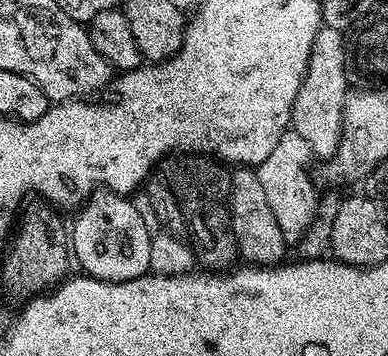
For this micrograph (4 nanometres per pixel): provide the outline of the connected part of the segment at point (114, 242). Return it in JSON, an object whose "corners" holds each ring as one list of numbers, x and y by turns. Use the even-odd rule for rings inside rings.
{"corners":[[100,189,89,195,79,208,80,216,70,223,70,251,75,262,76,259,80,262,79,270,83,274,115,283,149,274,153,232,148,231,149,220,145,212,132,201,129,196,119,195,116,191]]}

